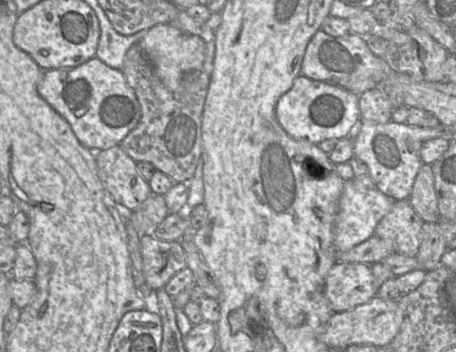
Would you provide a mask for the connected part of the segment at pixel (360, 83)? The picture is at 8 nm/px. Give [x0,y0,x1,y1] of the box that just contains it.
[301,29,392,95]

